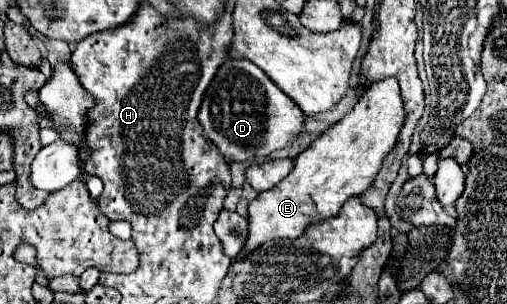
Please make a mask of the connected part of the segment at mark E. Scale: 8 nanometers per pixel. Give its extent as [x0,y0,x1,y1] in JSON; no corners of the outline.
[238,77,406,257]

